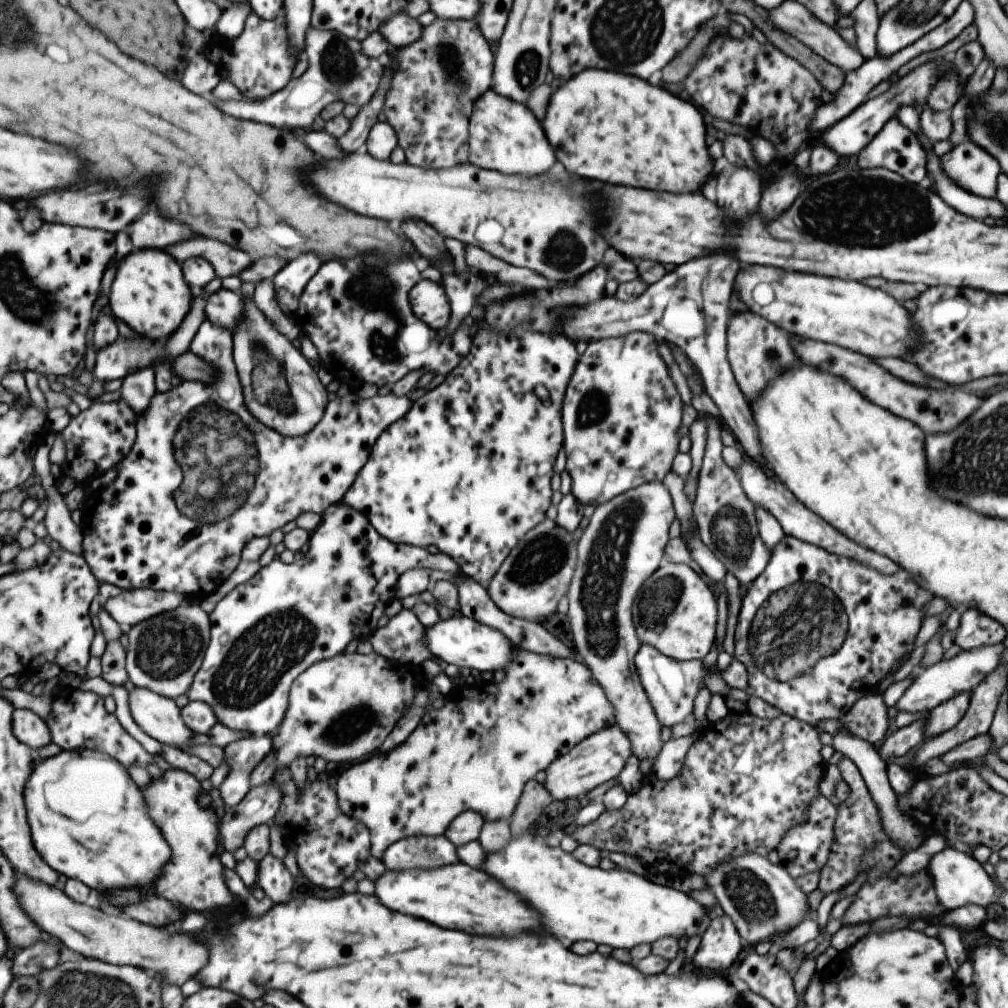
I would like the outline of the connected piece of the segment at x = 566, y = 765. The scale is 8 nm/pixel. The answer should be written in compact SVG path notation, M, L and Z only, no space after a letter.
M616 724L601 728L601 730L583 738L579 744L569 748L563 756L555 758L545 768L543 788L552 800L561 802L569 798L576 798L579 795L585 795L593 788L607 782L607 780L616 779L630 754L629 740Z

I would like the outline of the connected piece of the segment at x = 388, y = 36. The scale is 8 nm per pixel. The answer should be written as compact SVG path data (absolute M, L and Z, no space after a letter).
M397 14L385 24L378 26L377 30L383 36L384 42L390 45L391 49L402 46L409 46L421 36L421 25L417 19L410 18L405 14Z

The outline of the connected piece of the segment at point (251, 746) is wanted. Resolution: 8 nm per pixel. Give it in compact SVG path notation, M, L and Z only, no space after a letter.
M267 734L260 737L251 736L248 739L232 741L222 748L222 760L229 766L229 770L227 770L227 775L218 786L216 794L221 798L224 806L235 806L247 794L250 789L249 774L261 762L267 752L271 750L271 737L271 735Z

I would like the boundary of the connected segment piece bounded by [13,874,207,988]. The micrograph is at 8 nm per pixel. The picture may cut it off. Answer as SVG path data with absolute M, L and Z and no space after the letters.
M16 874L16 878L13 894L23 914L37 928L47 932L51 938L57 938L63 942L63 946L81 956L99 958L109 964L131 964L137 968L153 970L161 974L165 984L177 988L193 978L195 972L207 962L207 950L189 936L145 926L129 918L103 914L101 910L89 908L87 903L74 902L55 886L47 886L39 880L29 880L19 874Z

